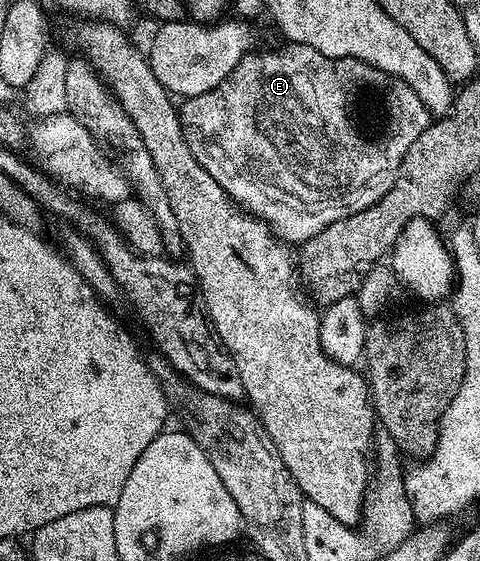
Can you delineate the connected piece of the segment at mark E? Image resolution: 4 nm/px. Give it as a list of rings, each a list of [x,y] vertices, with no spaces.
[[[294,44],[283,46],[281,50],[263,50],[260,54],[247,53],[227,79],[221,80],[211,91],[186,99],[182,103],[184,106],[178,107],[179,123],[183,125],[183,135],[193,151],[193,156],[197,156],[197,164],[201,164],[201,168],[205,168],[205,172],[209,172],[209,176],[213,176],[213,180],[217,180],[217,184],[225,188],[225,192],[235,203],[242,206],[248,214],[254,214],[267,223],[284,242],[302,244],[317,236],[321,228],[329,228],[329,224],[345,216],[353,216],[381,200],[381,196],[389,192],[401,168],[405,152],[409,152],[413,140],[417,140],[417,136],[421,136],[421,132],[425,132],[425,128],[431,125],[433,115],[421,100],[421,96],[417,96],[417,92],[413,92],[413,88],[409,88],[409,84],[405,84],[405,80],[397,76],[381,72],[377,67],[356,58],[330,58],[317,52],[317,48]]]

